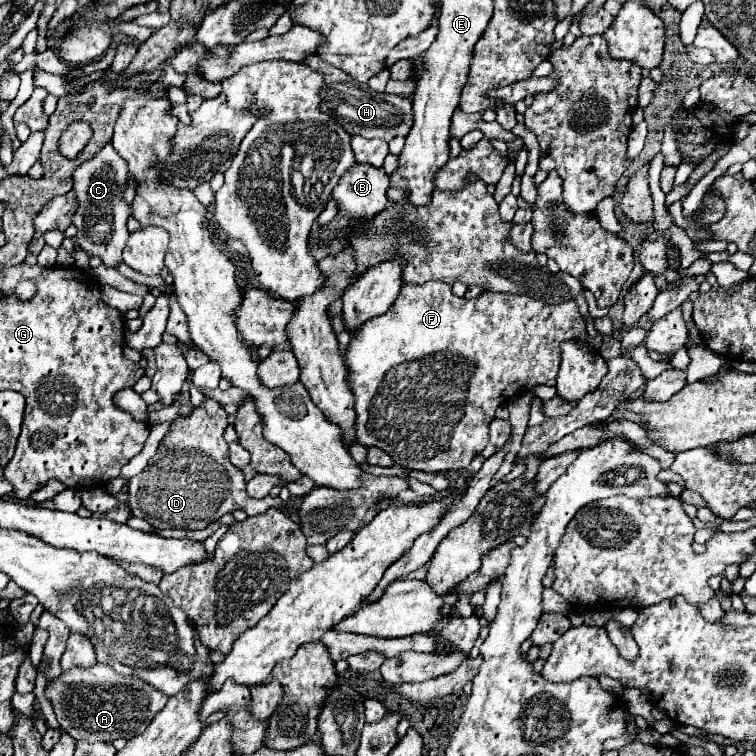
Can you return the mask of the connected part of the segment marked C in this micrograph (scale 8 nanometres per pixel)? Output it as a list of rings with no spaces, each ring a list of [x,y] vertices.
[[[106,144],[94,160],[84,162],[74,172],[74,194],[78,196],[78,212],[72,218],[72,224],[78,228],[76,244],[90,256],[102,258],[102,264],[108,268],[118,268],[122,264],[122,250],[130,232],[126,230],[126,220],[132,214],[128,204],[122,200],[122,188],[126,182],[126,162],[114,152],[112,144]]]

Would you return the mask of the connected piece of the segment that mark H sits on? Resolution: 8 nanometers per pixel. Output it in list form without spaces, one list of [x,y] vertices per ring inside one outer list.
[[[316,54],[308,56],[304,60],[306,66],[310,66],[316,72],[324,74],[324,86],[320,90],[320,112],[328,114],[332,120],[336,120],[350,136],[366,136],[366,138],[382,138],[390,142],[394,136],[406,136],[412,128],[412,102],[402,100],[398,96],[386,96],[372,92],[368,84],[360,84],[352,76],[346,76],[342,70],[334,68],[332,64],[326,64]]]

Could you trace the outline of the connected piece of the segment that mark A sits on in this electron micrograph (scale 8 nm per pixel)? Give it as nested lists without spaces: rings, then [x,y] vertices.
[[[106,664],[88,668],[74,666],[54,680],[46,682],[44,690],[60,728],[74,740],[112,742],[116,738],[132,738],[148,728],[150,720],[164,708],[168,696],[154,686],[136,680],[134,676],[120,676]]]

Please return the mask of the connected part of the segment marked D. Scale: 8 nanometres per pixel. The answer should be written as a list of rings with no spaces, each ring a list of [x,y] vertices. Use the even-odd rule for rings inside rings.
[[[206,400],[200,408],[192,410],[190,418],[180,418],[170,426],[150,466],[128,484],[132,516],[146,520],[154,528],[202,530],[234,510],[244,510],[248,516],[254,516],[268,508],[280,508],[279,497],[268,495],[256,499],[248,496],[244,474],[228,460],[228,444],[222,438],[228,426],[226,418],[228,414],[218,402]]]

